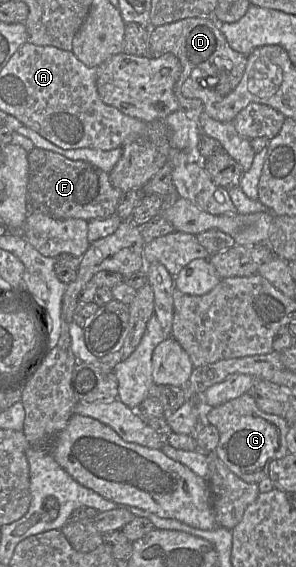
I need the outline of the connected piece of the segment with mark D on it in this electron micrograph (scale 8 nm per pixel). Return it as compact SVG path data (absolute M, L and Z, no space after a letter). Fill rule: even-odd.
M198 17L151 26L148 30L148 53L152 58L172 53L179 59L182 72L174 86L174 93L180 108L186 114L186 111L202 111L203 109L203 102L200 99L188 98L183 95L182 86L187 79L195 78L203 87L212 88L220 96L227 96L241 81L247 65L247 56L236 52L229 46L214 20ZM211 77L214 77L214 82L210 79Z

